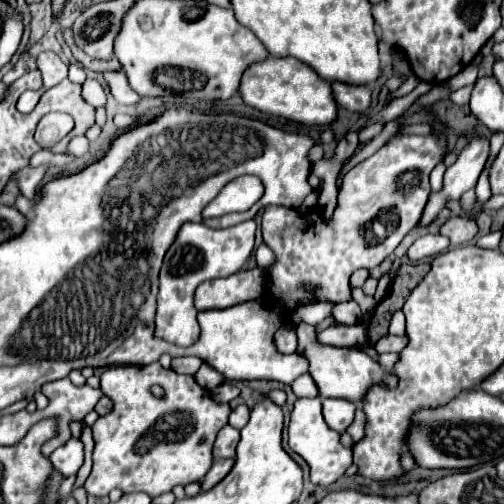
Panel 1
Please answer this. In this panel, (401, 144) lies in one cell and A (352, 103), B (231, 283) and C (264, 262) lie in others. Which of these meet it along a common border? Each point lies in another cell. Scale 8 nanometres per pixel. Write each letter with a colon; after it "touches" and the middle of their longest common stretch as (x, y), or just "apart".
A: apart
B: touches (265, 282)
C: touches (272, 254)

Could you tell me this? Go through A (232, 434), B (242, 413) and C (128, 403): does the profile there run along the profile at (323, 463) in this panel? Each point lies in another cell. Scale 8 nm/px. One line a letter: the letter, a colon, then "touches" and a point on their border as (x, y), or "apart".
A: apart
B: apart
C: apart

